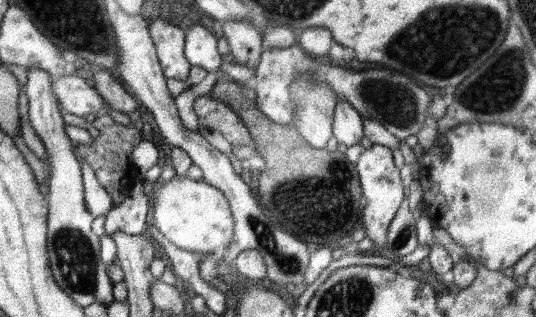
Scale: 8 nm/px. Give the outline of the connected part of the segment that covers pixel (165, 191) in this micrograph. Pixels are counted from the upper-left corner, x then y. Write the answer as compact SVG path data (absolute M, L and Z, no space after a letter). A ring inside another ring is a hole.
M175 175L167 183L155 187L149 196L153 197L151 209L157 231L175 247L193 253L209 252L218 255L231 242L235 223L227 199L216 187L186 175Z

